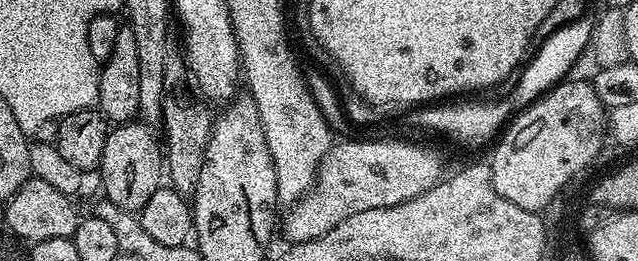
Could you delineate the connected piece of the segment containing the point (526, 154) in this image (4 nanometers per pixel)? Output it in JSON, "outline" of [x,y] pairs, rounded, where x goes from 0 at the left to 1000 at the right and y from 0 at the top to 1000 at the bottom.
{"outline":[[[903,295],[890,299],[881,318],[870,322],[856,364],[850,364],[840,395],[832,398],[831,410],[824,410],[820,425],[813,429],[799,471],[795,475],[792,498],[784,513],[779,544],[774,552],[770,609],[766,605],[766,636],[770,644],[770,690],[773,693],[773,724],[779,724],[779,739],[785,739],[785,755],[792,755],[792,770],[804,770],[804,785],[817,785],[817,801],[824,808],[835,808],[845,816],[851,805],[854,785],[859,785],[861,770],[867,755],[873,751],[876,732],[884,728],[890,713],[887,705],[893,693],[900,670],[908,670],[933,605],[939,594],[939,575],[945,563],[945,517],[948,533],[948,490],[951,479],[951,441],[948,437],[948,414],[944,387],[936,372],[931,330],[925,314],[920,318],[914,303],[901,303]]]}

